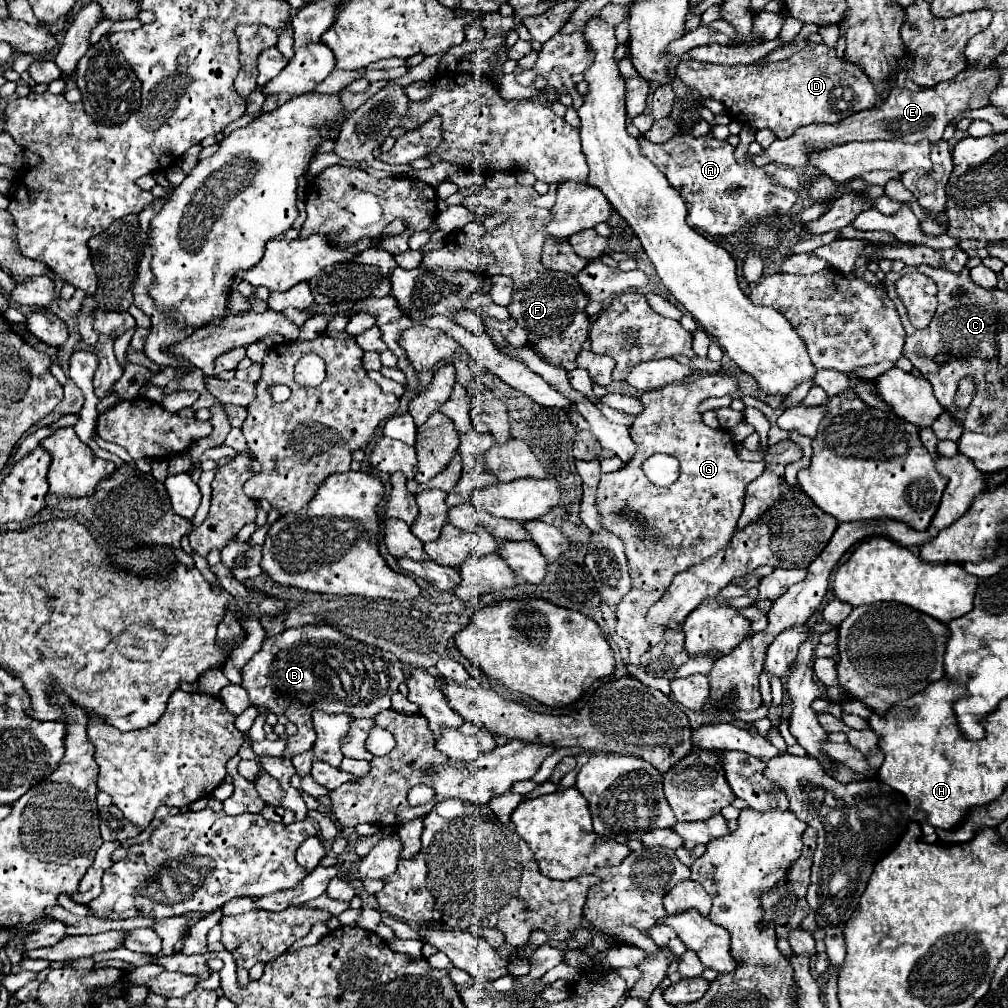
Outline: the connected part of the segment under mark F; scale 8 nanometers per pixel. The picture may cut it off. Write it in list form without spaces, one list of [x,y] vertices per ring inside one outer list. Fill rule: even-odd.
[[[515,185],[509,189],[481,189],[477,195],[463,201],[463,205],[495,209],[495,215],[507,213],[511,219],[501,227],[487,231],[481,239],[457,232],[453,241],[445,244],[442,249],[425,253],[421,267],[424,271],[434,271],[436,267],[441,267],[449,271],[479,271],[489,277],[511,277],[517,289],[507,309],[509,315],[527,331],[527,345],[549,365],[571,371],[575,369],[575,357],[579,355],[581,345],[589,335],[589,317],[585,313],[589,299],[583,295],[583,289],[573,275],[551,277],[547,267],[541,263],[541,249],[545,243],[541,231],[551,211],[533,207],[529,201],[535,197],[539,197],[537,191],[525,185]]]

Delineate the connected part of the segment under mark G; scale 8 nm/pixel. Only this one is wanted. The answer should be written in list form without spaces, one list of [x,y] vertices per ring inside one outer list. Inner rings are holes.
[[[695,375],[681,383],[645,393],[641,397],[645,409],[631,427],[631,439],[637,445],[635,457],[623,469],[601,475],[597,487],[601,525],[623,541],[633,581],[629,595],[621,599],[615,611],[617,633],[629,643],[629,661],[633,665],[639,665],[639,657],[655,643],[663,641],[667,629],[645,621],[649,607],[665,595],[677,573],[729,545],[743,509],[745,487],[763,473],[765,465],[761,461],[741,461],[731,435],[725,429],[707,427],[697,411],[703,399],[733,395],[733,391],[737,391],[737,381],[729,375]],[[655,453],[673,455],[681,465],[679,479],[671,487],[653,485],[641,469],[643,461]],[[627,513],[633,513],[635,519],[629,519]],[[643,529],[651,529],[655,535],[661,535],[661,539],[645,539]]]

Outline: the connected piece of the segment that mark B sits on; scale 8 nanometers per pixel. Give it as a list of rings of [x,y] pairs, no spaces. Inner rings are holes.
[[[327,623],[317,625],[305,625],[305,627],[293,627],[287,629],[275,637],[267,637],[263,641],[263,647],[259,653],[253,655],[253,659],[243,667],[243,683],[245,691],[249,693],[253,703],[269,703],[271,709],[279,715],[285,715],[291,723],[297,725],[297,735],[287,737],[287,747],[281,757],[259,757],[259,765],[279,781],[283,787],[283,807],[295,811],[297,821],[301,821],[307,815],[305,801],[301,799],[299,791],[291,787],[293,777],[293,765],[291,759],[299,753],[305,753],[313,747],[315,741],[315,729],[311,721],[311,713],[315,709],[323,709],[325,713],[347,713],[351,717],[375,717],[377,713],[391,709],[391,695],[397,693],[399,685],[405,681],[403,667],[395,655],[389,651],[381,651],[377,647],[367,647],[359,641],[347,639],[347,635],[339,633],[335,627]],[[359,649],[359,659],[365,663],[367,679],[371,681],[369,691],[345,691],[337,667],[343,661],[343,655],[349,655],[349,651]]]

